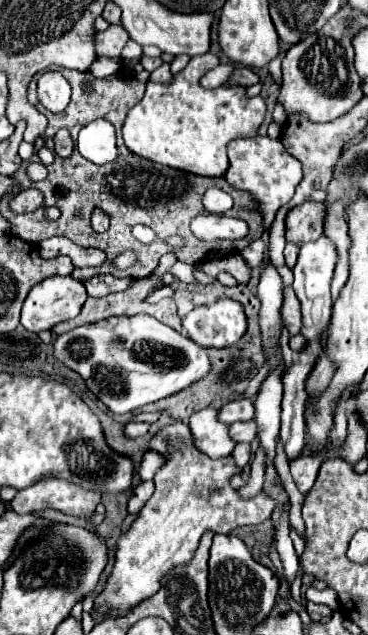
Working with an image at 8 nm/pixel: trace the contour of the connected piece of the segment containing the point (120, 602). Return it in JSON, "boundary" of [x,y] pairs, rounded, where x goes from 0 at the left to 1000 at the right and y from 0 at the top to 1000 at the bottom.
{"boundary":[[[476,666],[427,682],[399,698],[399,707],[421,707],[454,717],[454,732],[421,748],[421,776],[378,805],[378,814],[356,830],[329,839],[318,852],[318,883],[285,928],[264,937],[258,953],[274,972],[302,959],[318,969],[345,965],[372,946],[389,946],[427,934],[432,915],[476,890],[508,887],[535,858],[541,846],[568,833],[579,839],[628,839],[655,827],[704,827],[731,817],[747,802],[747,789],[715,776],[677,789],[649,786],[639,770],[622,767],[622,751],[649,748],[655,739],[628,720],[568,723],[524,704],[508,666]]]}

